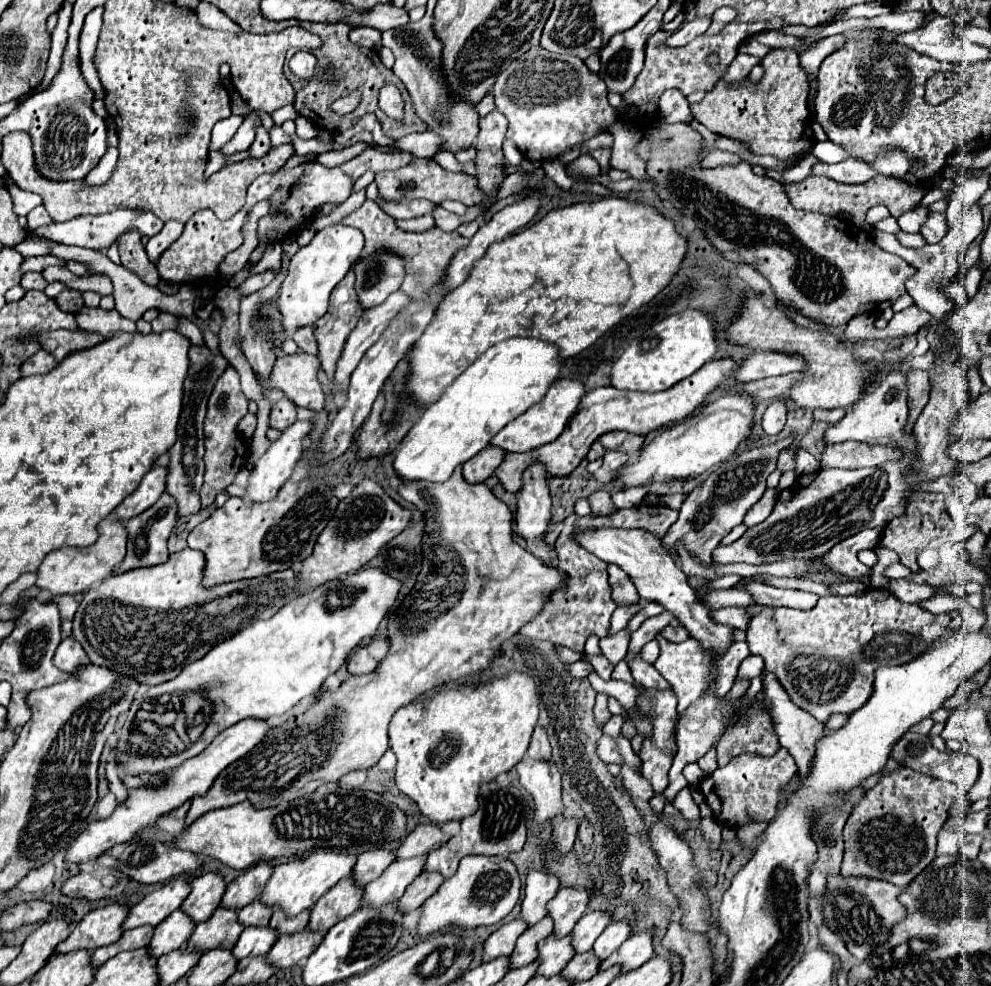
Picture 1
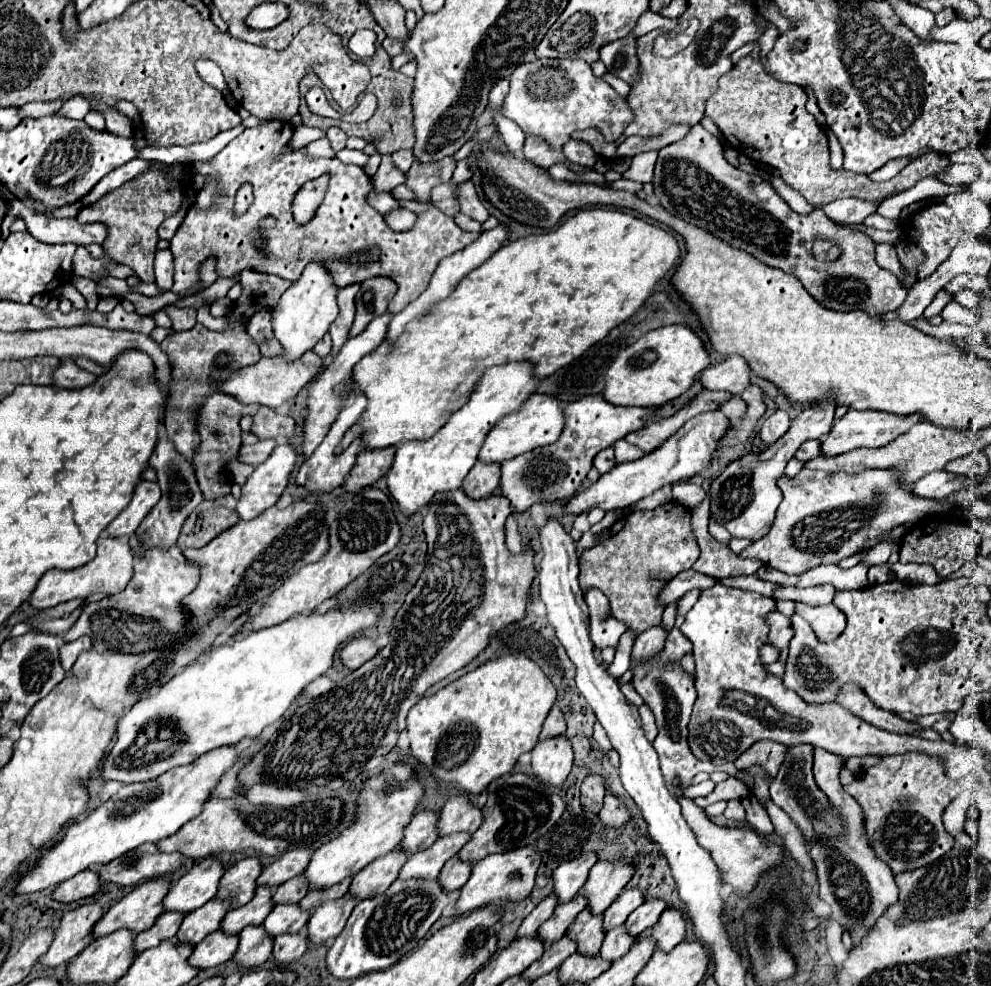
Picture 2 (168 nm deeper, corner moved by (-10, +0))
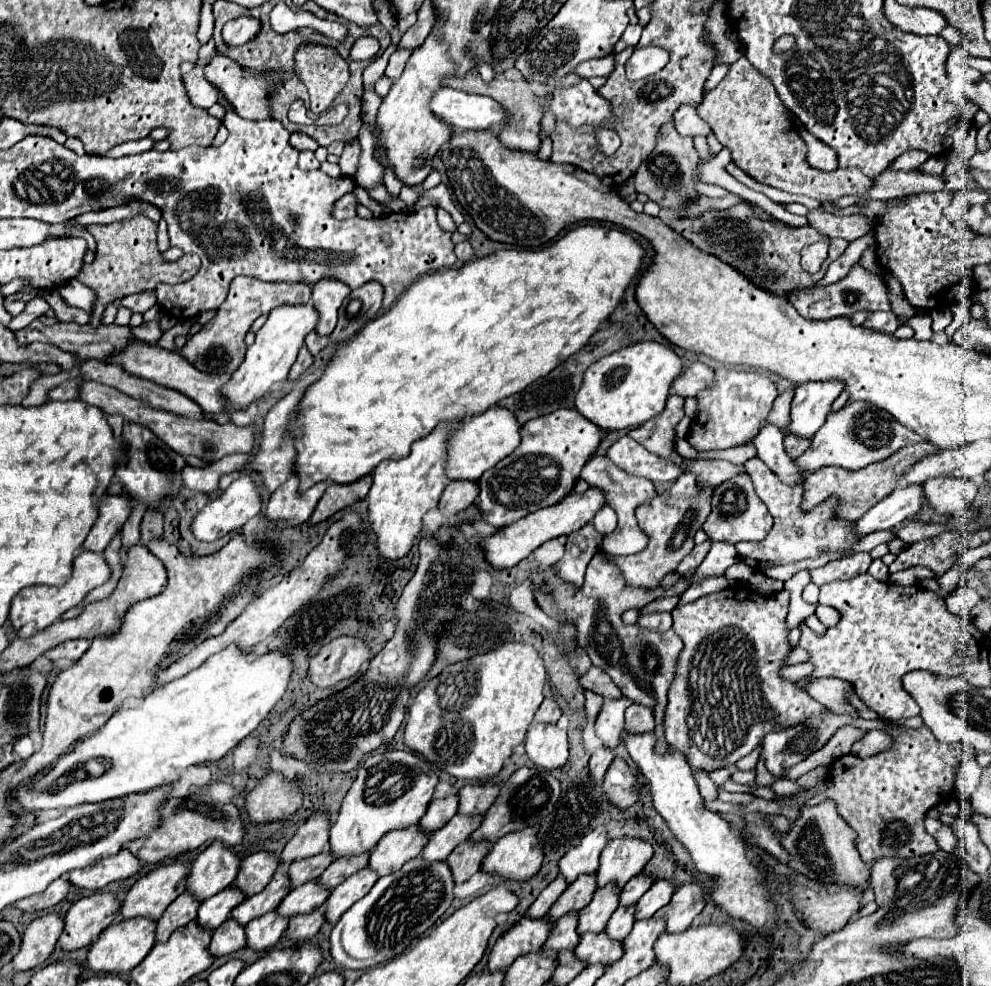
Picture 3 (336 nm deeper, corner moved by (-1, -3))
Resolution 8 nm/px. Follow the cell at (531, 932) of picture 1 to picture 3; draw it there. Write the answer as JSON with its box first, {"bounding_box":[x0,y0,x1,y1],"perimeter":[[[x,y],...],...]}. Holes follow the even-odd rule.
{"bounding_box":[547,874,595,922],"perimeter":[[[589,874],[587,878],[579,878],[579,882],[573,882],[567,886],[567,890],[557,898],[557,902],[551,906],[547,920],[557,922],[561,916],[569,912],[579,912],[591,902],[591,896],[595,892],[595,874]]]}

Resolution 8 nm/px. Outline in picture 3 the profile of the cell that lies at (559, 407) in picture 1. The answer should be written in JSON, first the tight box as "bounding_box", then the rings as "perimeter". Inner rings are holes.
{"bounding_box":[447,406,523,480],"perimeter":[[[491,406],[483,414],[471,416],[449,442],[447,476],[451,480],[479,480],[485,470],[493,468],[495,462],[509,456],[511,450],[521,444],[521,428],[523,424],[517,420],[515,412],[503,406]]]}

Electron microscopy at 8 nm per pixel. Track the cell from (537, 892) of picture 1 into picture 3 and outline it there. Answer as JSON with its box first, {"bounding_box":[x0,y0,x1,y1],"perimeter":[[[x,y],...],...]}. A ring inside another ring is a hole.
{"bounding_box":[559,826,607,884],"perimeter":[[[605,826],[595,828],[591,834],[583,838],[583,842],[571,848],[559,860],[559,874],[565,878],[567,884],[575,882],[583,874],[595,874],[599,866],[599,854],[607,844],[607,830]]]}

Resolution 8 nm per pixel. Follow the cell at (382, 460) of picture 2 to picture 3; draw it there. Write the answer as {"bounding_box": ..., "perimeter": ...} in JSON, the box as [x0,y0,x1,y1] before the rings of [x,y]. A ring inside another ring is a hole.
{"bounding_box":[309,474,371,524],"perimeter":[[[365,474],[363,478],[349,482],[349,484],[337,484],[331,482],[319,500],[313,516],[309,518],[309,524],[317,524],[321,520],[327,520],[331,514],[335,514],[339,508],[351,506],[357,500],[363,500],[371,488],[371,474]]]}

